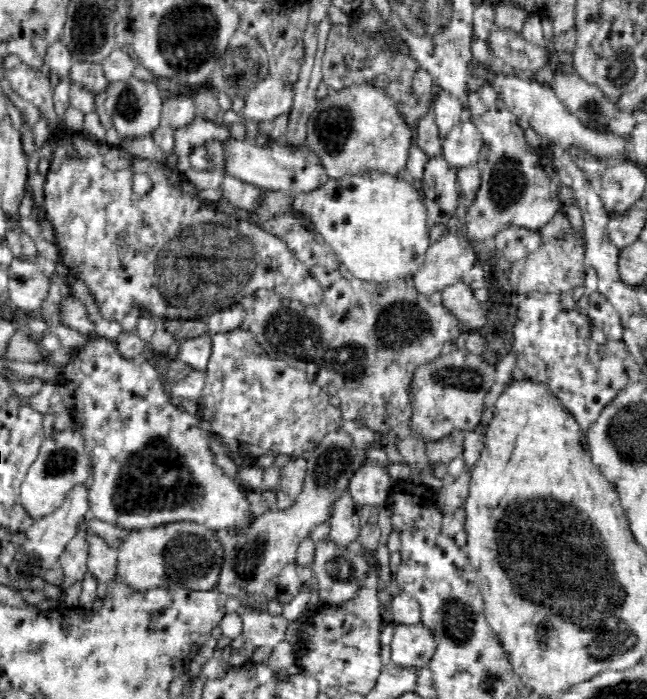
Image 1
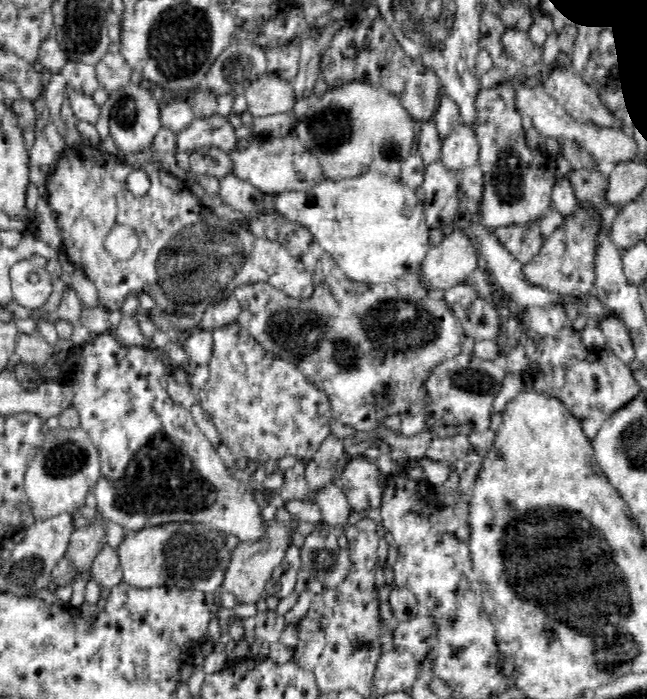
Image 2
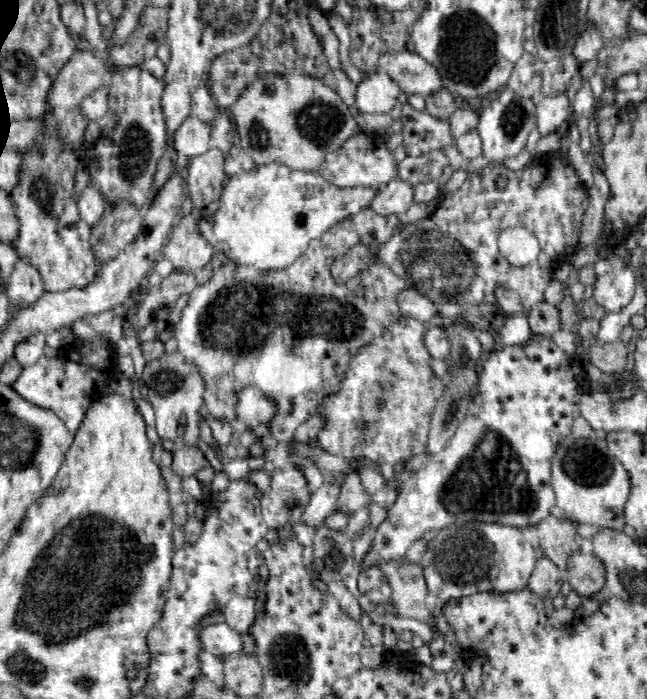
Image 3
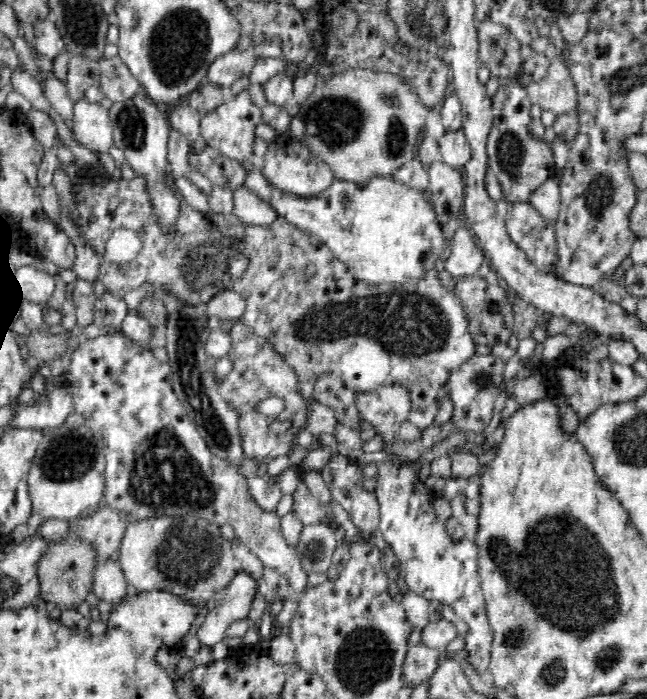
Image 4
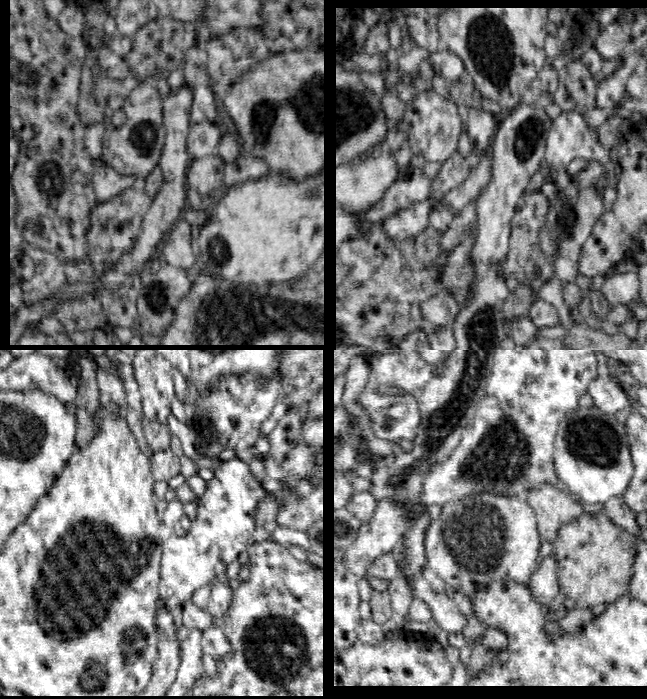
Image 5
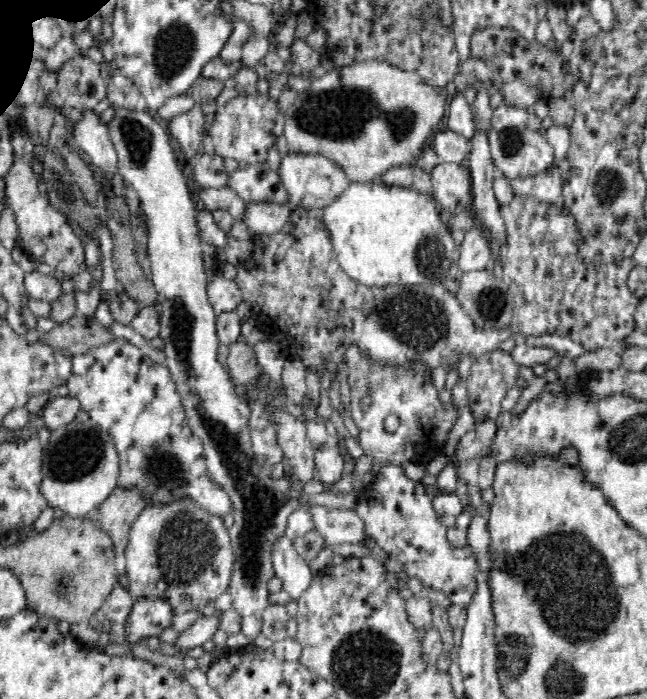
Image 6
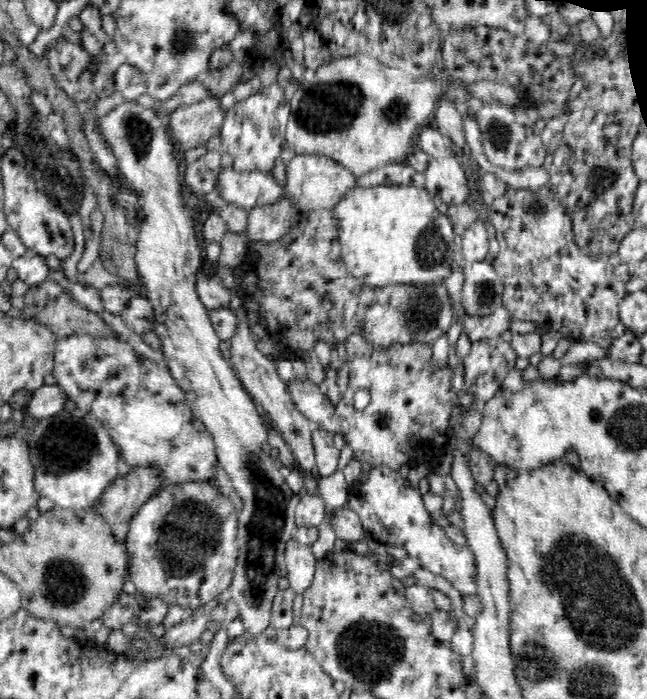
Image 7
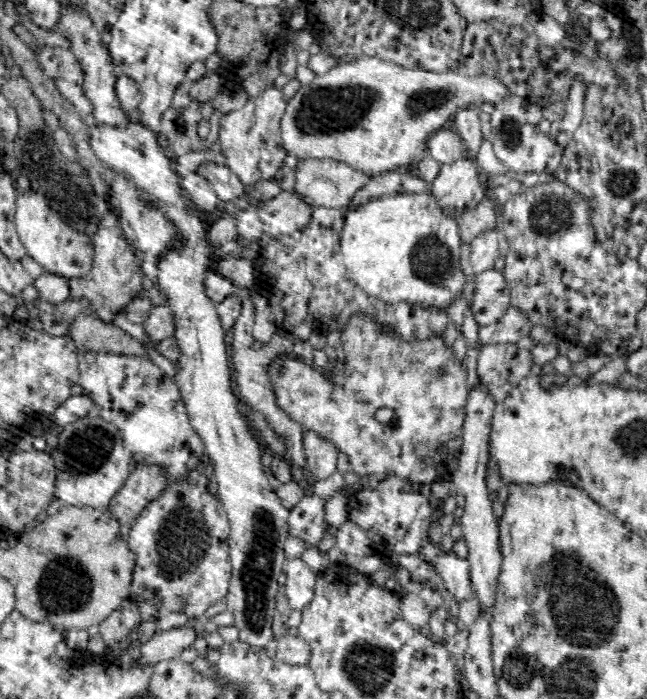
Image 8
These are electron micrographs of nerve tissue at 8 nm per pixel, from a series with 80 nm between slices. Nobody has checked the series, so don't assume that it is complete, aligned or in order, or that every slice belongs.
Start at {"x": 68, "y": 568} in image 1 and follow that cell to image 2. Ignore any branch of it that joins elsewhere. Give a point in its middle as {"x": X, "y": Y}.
{"x": 85, "y": 543}

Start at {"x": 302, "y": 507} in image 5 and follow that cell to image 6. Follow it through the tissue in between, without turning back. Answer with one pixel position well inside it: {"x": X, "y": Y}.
{"x": 337, "y": 527}

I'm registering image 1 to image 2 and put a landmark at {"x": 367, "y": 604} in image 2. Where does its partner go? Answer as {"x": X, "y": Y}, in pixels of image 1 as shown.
{"x": 373, "y": 610}

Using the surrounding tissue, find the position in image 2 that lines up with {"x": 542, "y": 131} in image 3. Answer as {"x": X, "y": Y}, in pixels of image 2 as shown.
{"x": 97, "y": 132}

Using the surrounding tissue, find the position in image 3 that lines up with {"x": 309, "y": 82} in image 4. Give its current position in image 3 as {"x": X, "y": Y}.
{"x": 344, "y": 85}

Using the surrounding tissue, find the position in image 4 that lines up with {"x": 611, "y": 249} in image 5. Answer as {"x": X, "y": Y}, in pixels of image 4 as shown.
{"x": 46, "y": 246}

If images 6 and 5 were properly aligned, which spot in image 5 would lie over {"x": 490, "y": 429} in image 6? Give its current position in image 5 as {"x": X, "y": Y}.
{"x": 149, "y": 425}

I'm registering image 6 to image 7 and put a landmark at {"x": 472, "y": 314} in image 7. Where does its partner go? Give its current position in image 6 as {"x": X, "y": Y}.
{"x": 476, "y": 323}

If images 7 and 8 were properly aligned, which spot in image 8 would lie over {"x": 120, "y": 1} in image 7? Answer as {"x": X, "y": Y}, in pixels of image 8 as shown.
{"x": 117, "y": 13}

